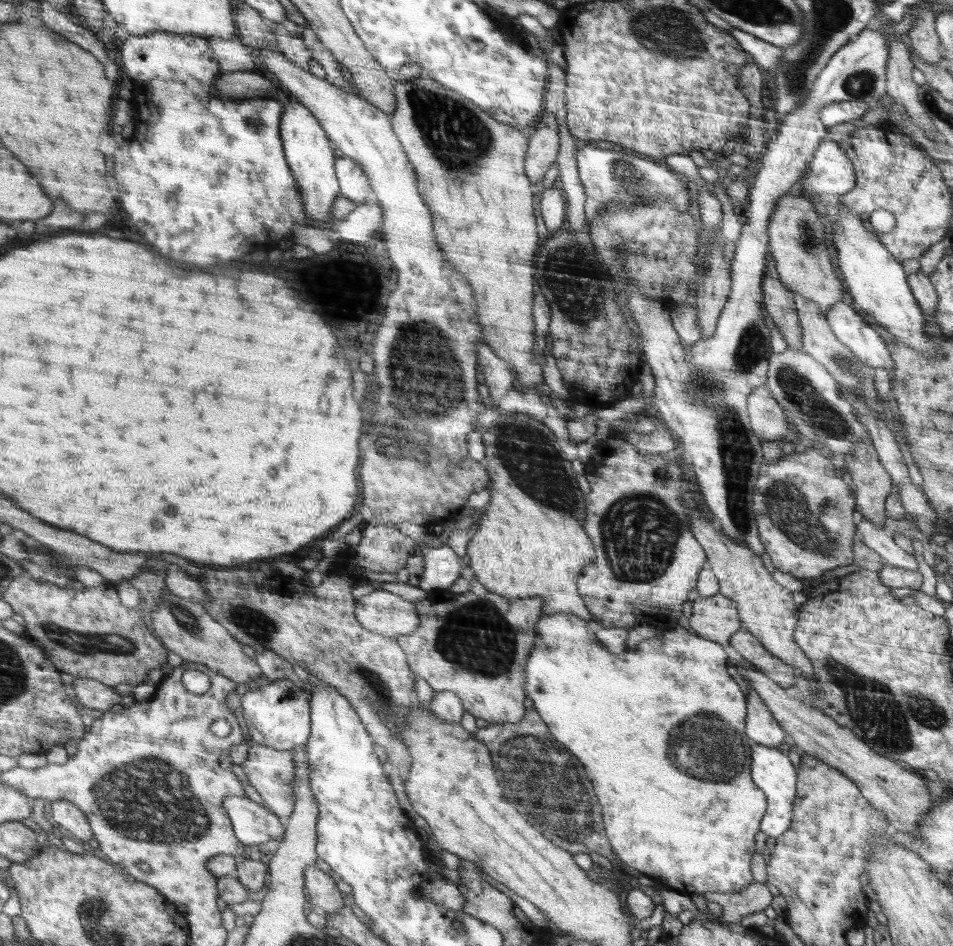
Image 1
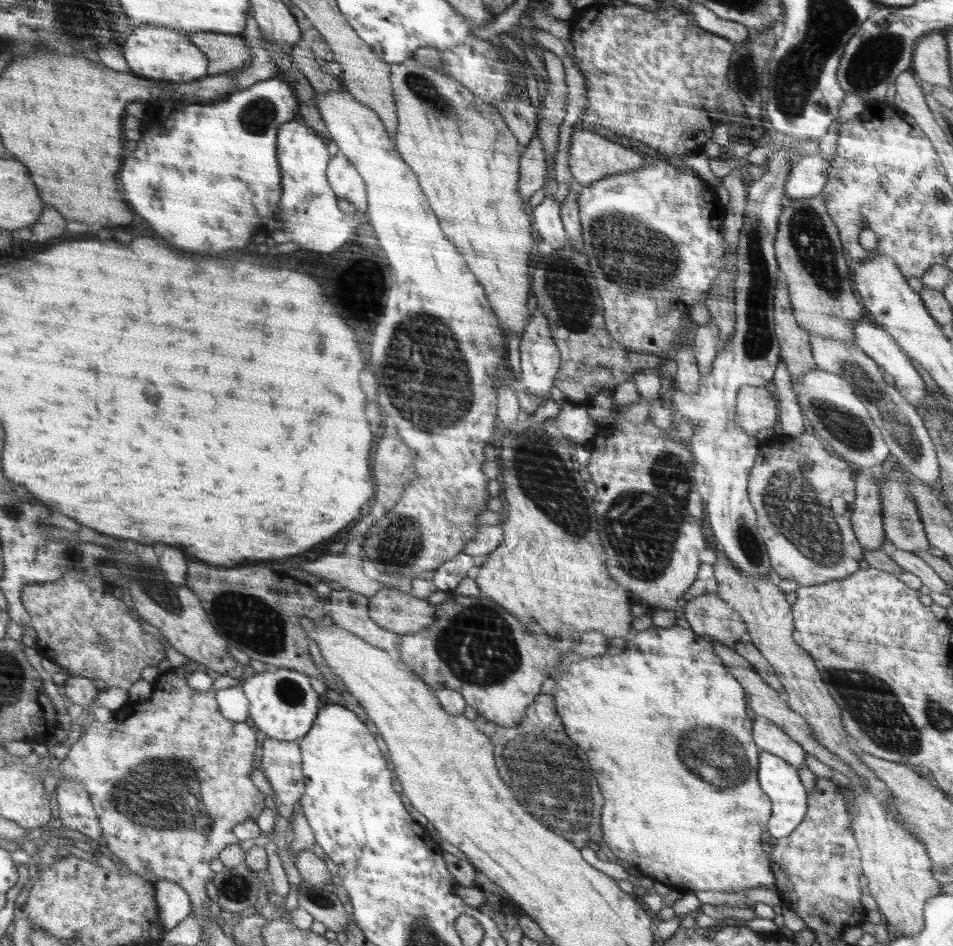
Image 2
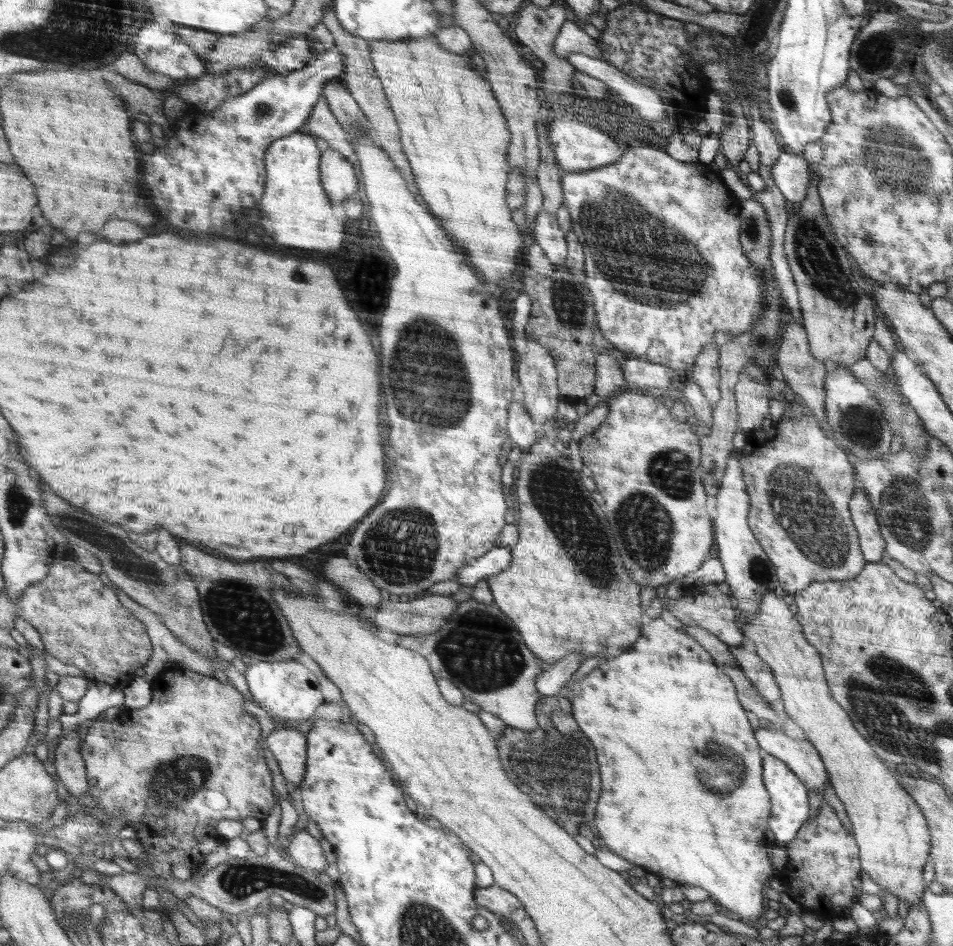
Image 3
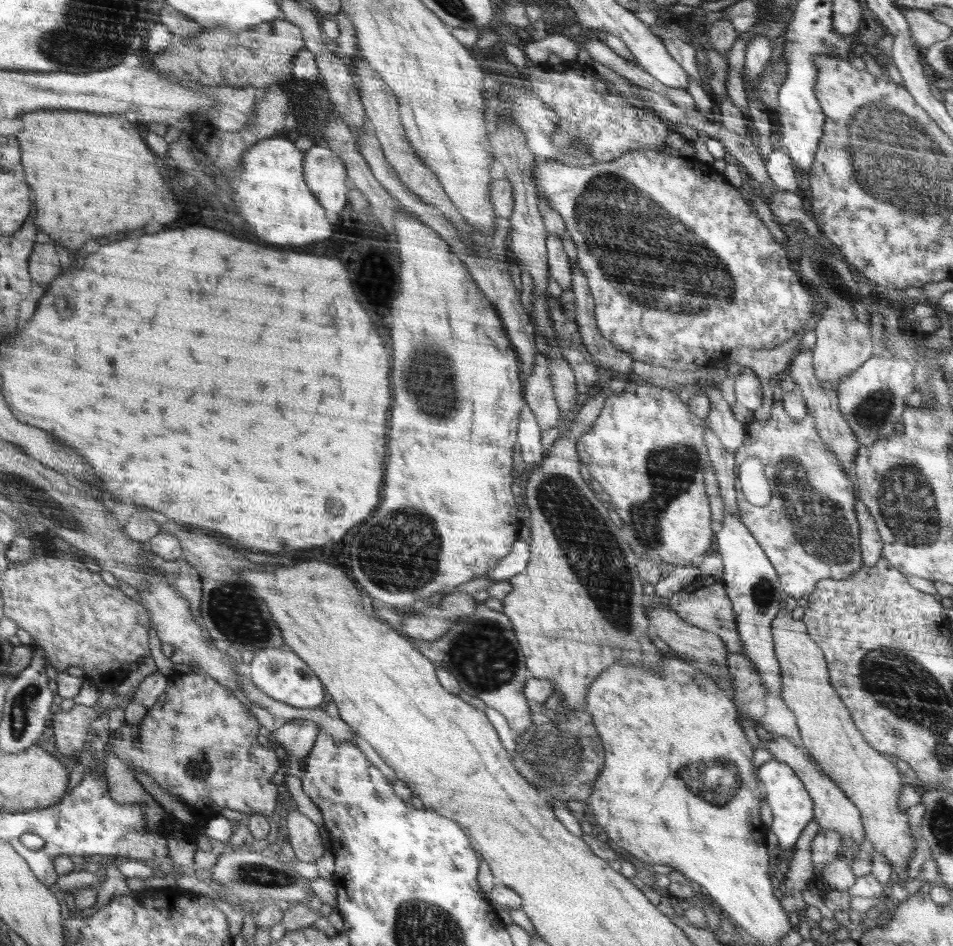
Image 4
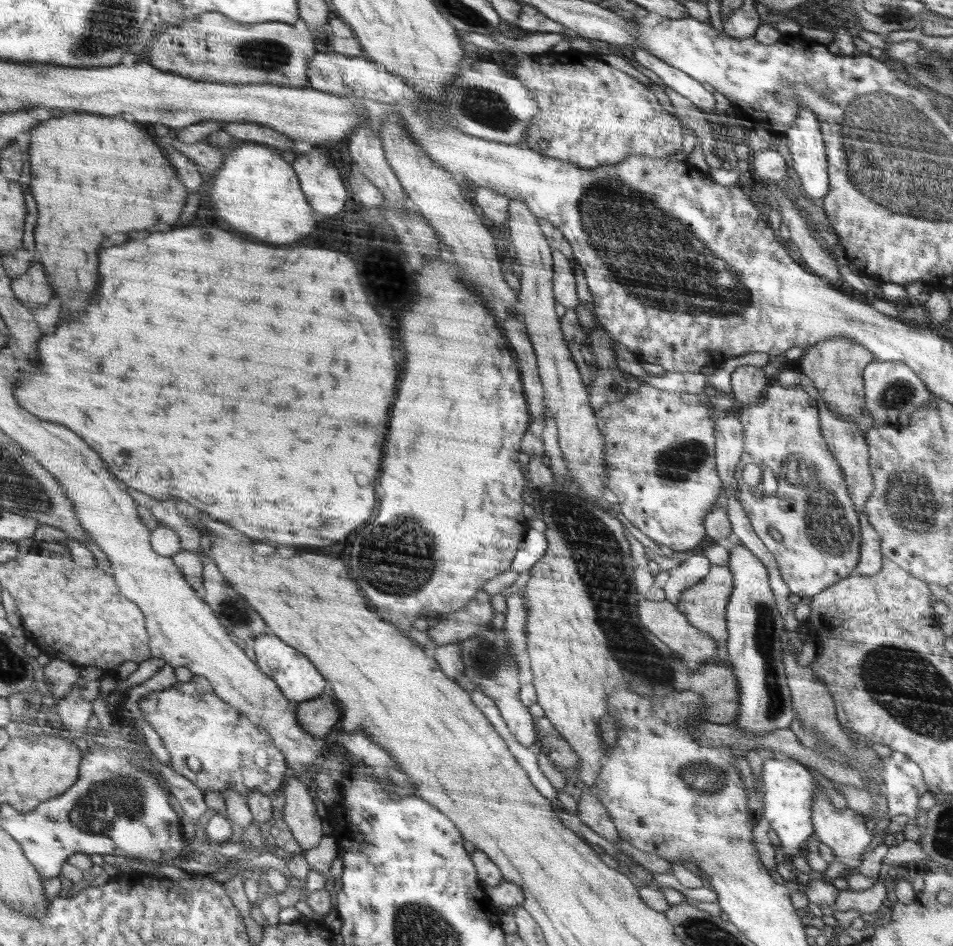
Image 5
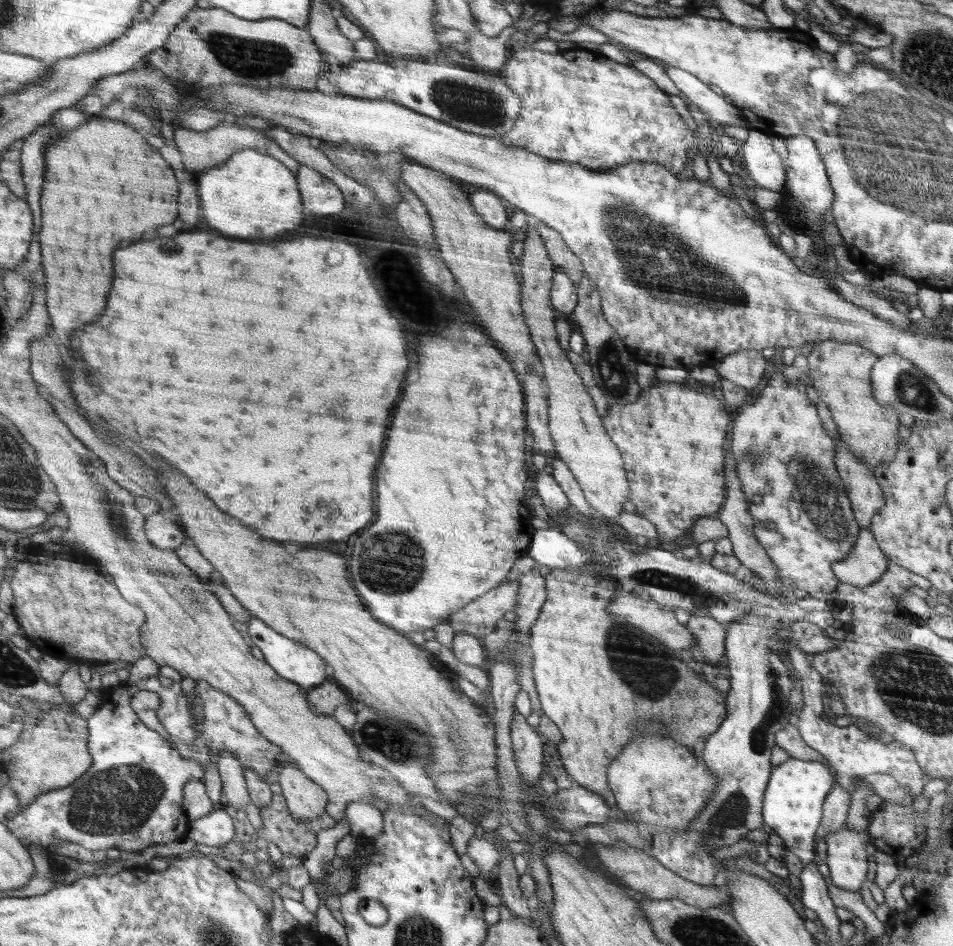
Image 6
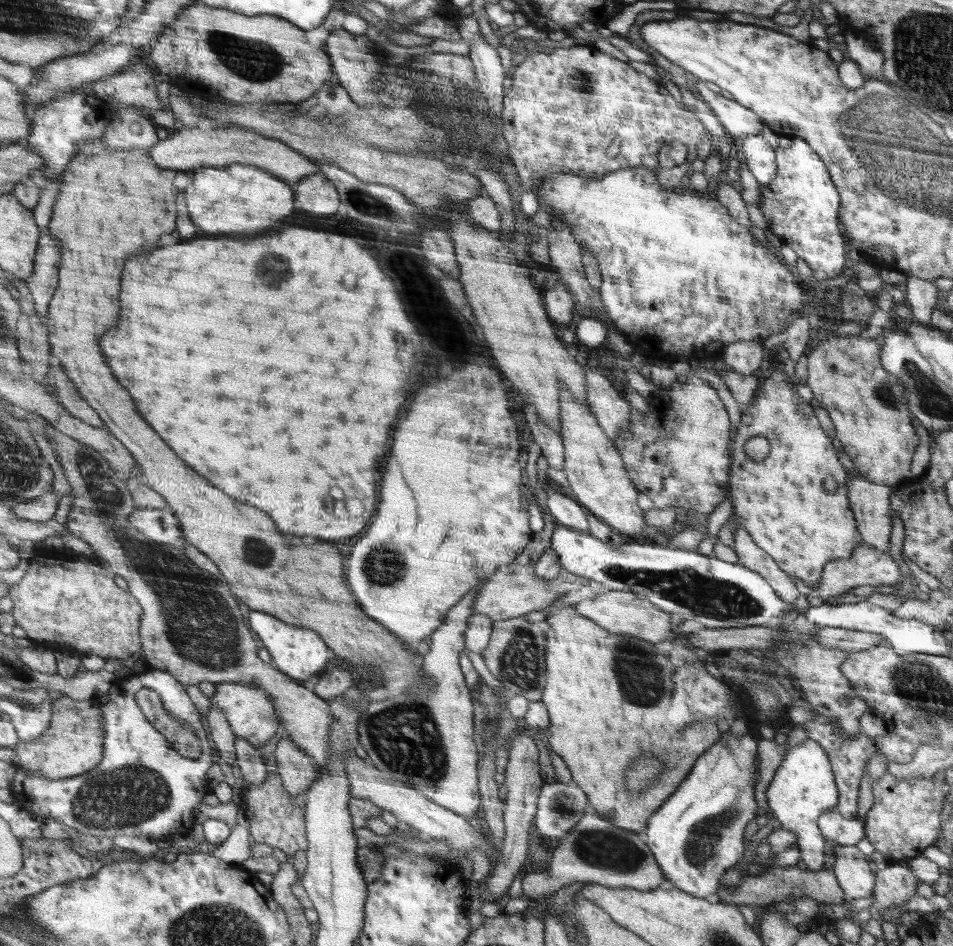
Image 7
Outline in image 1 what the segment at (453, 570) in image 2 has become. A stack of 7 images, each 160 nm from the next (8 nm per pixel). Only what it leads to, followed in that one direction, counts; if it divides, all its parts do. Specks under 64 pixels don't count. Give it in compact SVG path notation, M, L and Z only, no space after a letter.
M447 544L439 548L424 547L421 550L424 558L424 572L419 577L419 587L429 594L439 594L460 577L460 557Z

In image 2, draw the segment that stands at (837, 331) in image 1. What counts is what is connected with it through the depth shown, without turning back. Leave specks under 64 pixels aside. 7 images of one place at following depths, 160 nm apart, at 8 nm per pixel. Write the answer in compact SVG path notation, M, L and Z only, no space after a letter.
M863 318L854 326L856 334L856 348L868 355L876 364L894 378L896 390L912 406L923 401L926 385L916 368L910 363L909 356L904 358L902 348L888 336L883 326L870 324L870 320Z

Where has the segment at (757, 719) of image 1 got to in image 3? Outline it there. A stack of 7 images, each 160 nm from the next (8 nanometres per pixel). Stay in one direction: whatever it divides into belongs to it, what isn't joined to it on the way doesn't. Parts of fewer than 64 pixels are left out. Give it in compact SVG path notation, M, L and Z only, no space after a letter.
M761 726L757 727L756 738L760 749L786 763L807 785L808 791L818 791L823 796L826 783L830 784L830 773L808 740L794 739L776 727L769 730Z

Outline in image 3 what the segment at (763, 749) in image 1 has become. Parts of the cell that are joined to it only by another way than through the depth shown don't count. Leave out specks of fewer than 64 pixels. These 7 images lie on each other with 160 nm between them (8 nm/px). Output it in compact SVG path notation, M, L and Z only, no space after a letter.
M767 754L763 761L763 781L768 782L768 794L771 794L771 838L774 843L786 844L794 840L796 834L811 817L810 794L807 785L786 763Z

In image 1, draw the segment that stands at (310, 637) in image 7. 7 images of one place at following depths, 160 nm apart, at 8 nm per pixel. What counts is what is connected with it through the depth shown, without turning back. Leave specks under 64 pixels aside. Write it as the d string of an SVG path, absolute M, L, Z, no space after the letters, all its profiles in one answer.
M286 679L268 682L267 686L249 689L242 696L242 710L244 711L243 718L246 719L248 726L248 738L254 745L263 745L274 748L278 751L293 751L298 745L306 745L310 733L310 704L308 698L302 696L302 688L298 688L292 681Z

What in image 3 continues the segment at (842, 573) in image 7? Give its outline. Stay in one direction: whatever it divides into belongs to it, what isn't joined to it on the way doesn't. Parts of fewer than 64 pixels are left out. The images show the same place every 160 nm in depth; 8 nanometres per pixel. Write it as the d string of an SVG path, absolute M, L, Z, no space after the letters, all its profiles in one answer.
M862 489L856 490L851 500L850 510L855 525L858 527L864 558L867 558L871 563L878 562L884 552L885 540L882 540L883 536L880 536L881 528L878 528L878 516L874 513L871 499Z

